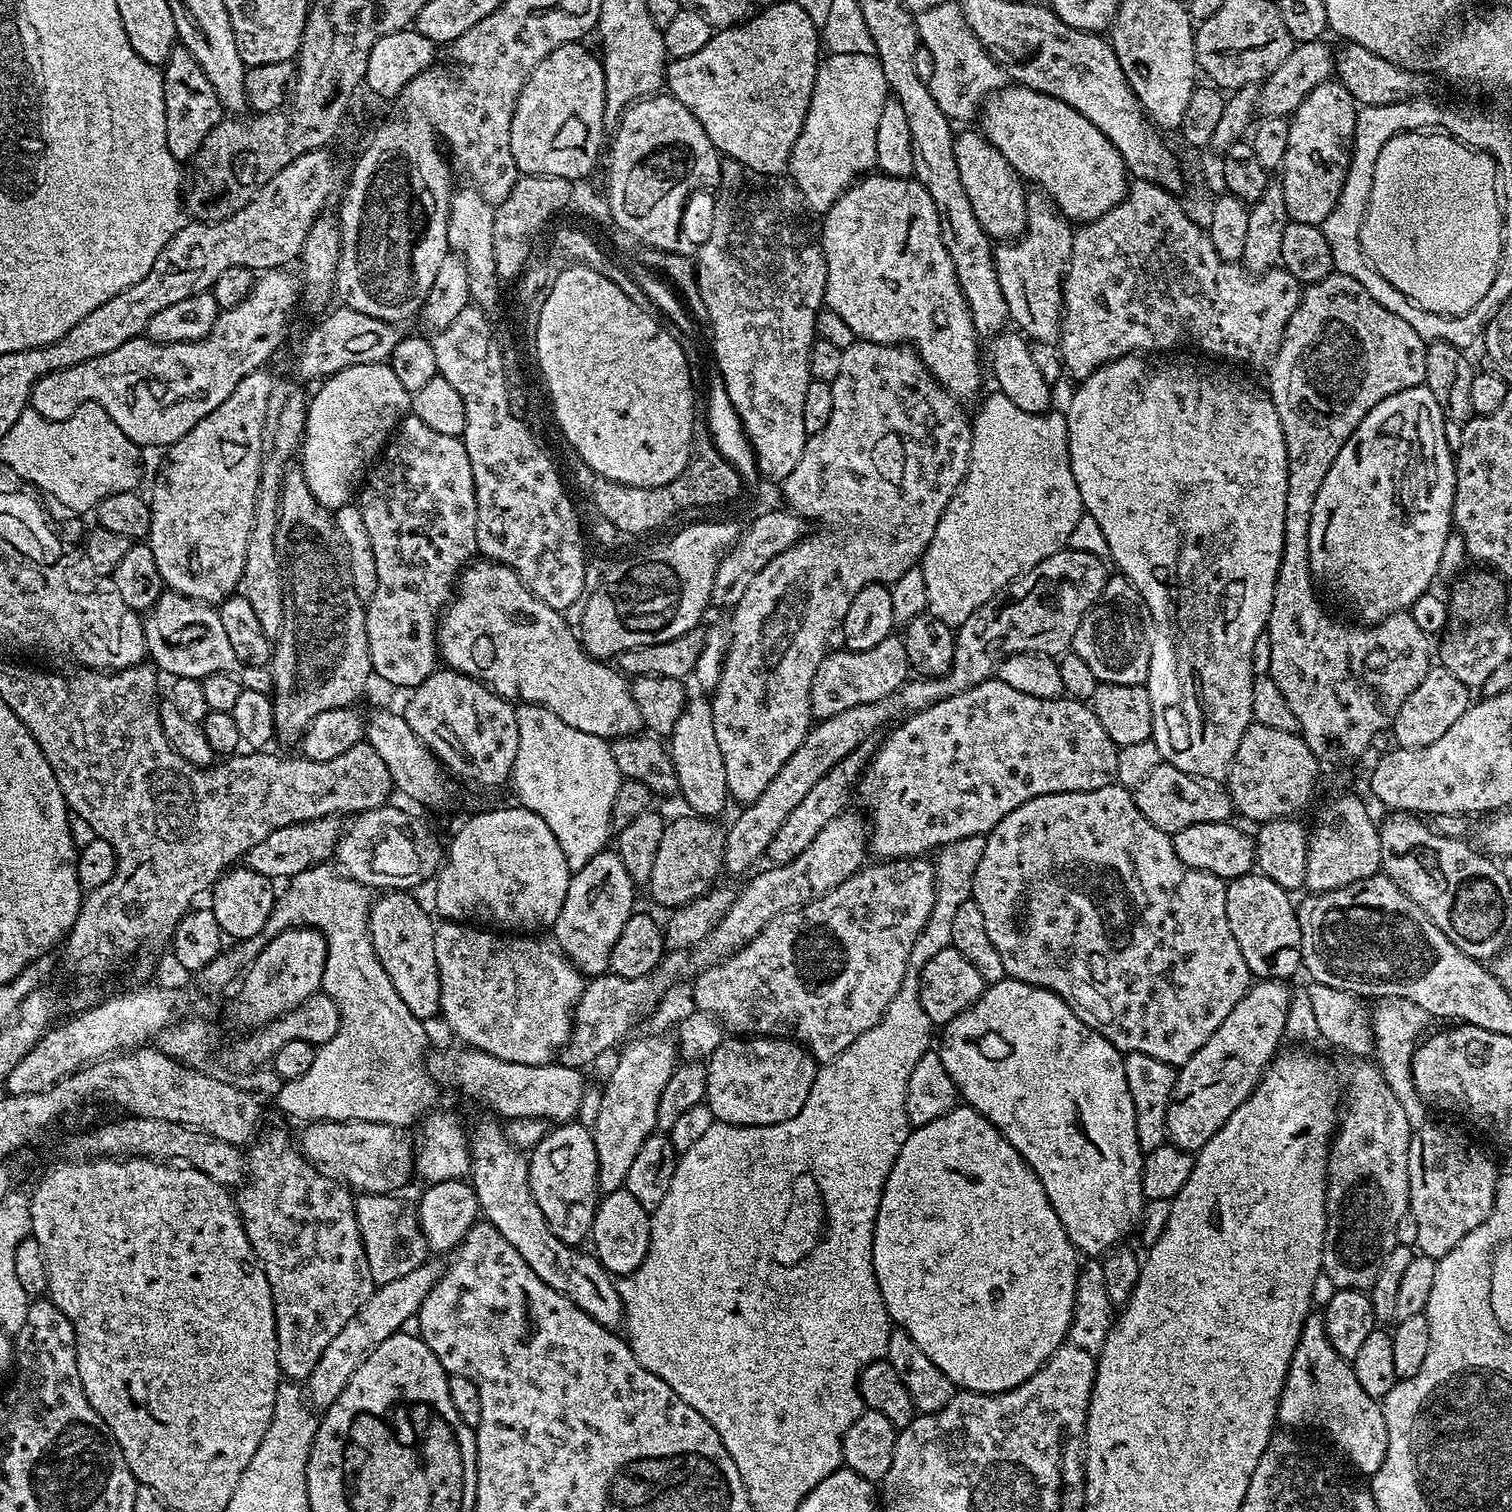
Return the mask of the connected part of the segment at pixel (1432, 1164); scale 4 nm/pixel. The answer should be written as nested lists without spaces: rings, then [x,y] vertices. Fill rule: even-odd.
[[[1427,1122],[1415,1129],[1410,1142],[1408,1207],[1418,1222],[1415,1247],[1419,1255],[1444,1256],[1470,1230],[1488,1220],[1496,1197],[1496,1164],[1480,1148],[1468,1148],[1468,1136],[1452,1124]]]

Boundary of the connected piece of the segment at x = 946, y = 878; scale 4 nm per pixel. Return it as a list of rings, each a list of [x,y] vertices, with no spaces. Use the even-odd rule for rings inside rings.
[[[980,838],[955,840],[954,843],[947,844],[944,848],[939,849],[938,855],[934,860],[936,870],[936,905],[934,910],[930,910],[930,918],[912,947],[910,964],[913,969],[921,969],[927,964],[927,960],[934,956],[936,951],[951,945],[950,926],[952,925],[952,919],[954,918],[954,913],[958,911],[958,906],[970,898],[970,882],[974,878],[976,864],[982,862],[983,849],[984,841]]]

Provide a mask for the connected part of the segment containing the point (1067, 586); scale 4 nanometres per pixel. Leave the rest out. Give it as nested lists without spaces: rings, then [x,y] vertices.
[[[1065,547],[1063,552],[1050,554],[1050,558],[1038,562],[1038,566],[1025,572],[1019,580],[1013,580],[993,600],[980,605],[970,618],[966,618],[966,622],[955,629],[954,662],[945,676],[909,679],[901,688],[878,698],[878,702],[853,706],[850,710],[842,710],[842,714],[834,714],[834,718],[816,720],[808,729],[806,738],[802,738],[802,746],[798,746],[798,750],[786,758],[782,770],[774,774],[770,786],[758,794],[754,803],[743,805],[739,809],[740,817],[732,825],[727,825],[723,871],[732,876],[751,873],[757,867],[755,864],[765,859],[770,842],[774,834],[778,834],[782,822],[786,822],[794,806],[810,794],[818,778],[826,775],[856,748],[869,743],[870,736],[879,728],[887,729],[895,716],[921,712],[954,694],[978,686],[997,671],[998,662],[1006,656],[1035,652],[1056,658],[1069,651],[1082,618],[1108,585],[1109,565],[1104,563],[1099,556],[1069,547]]]

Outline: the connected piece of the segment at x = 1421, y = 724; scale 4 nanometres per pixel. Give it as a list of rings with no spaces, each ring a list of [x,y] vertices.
[[[1433,666],[1428,669],[1426,678],[1414,686],[1414,694],[1402,702],[1402,710],[1398,710],[1395,720],[1392,721],[1391,735],[1396,735],[1395,743],[1401,748],[1421,748],[1430,746],[1430,742],[1438,742],[1458,718],[1467,710],[1470,703],[1470,690],[1450,670],[1442,666]]]

